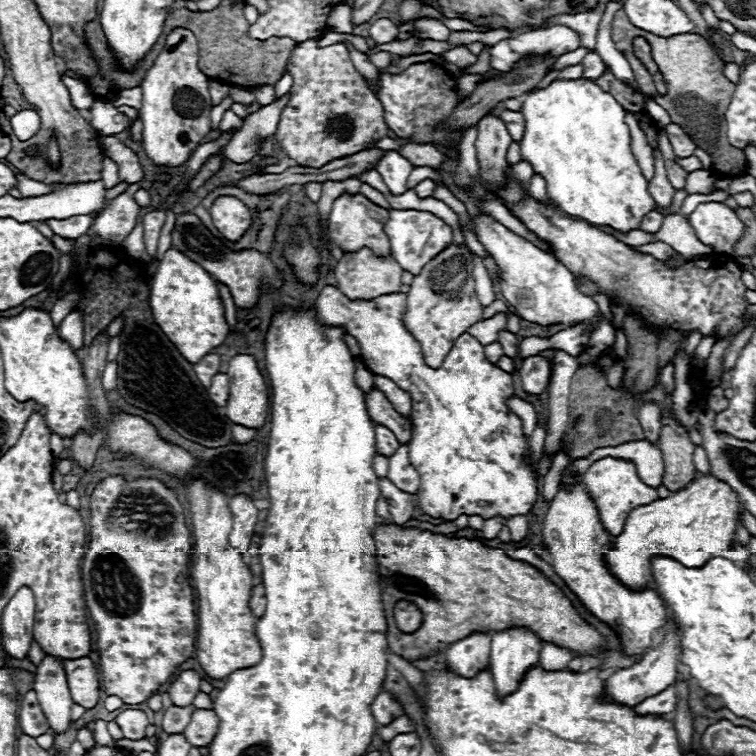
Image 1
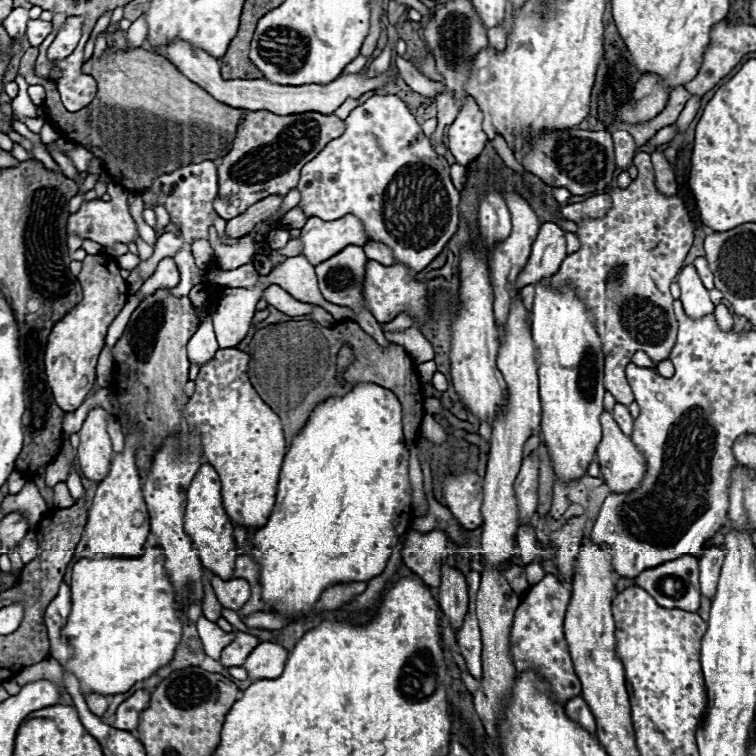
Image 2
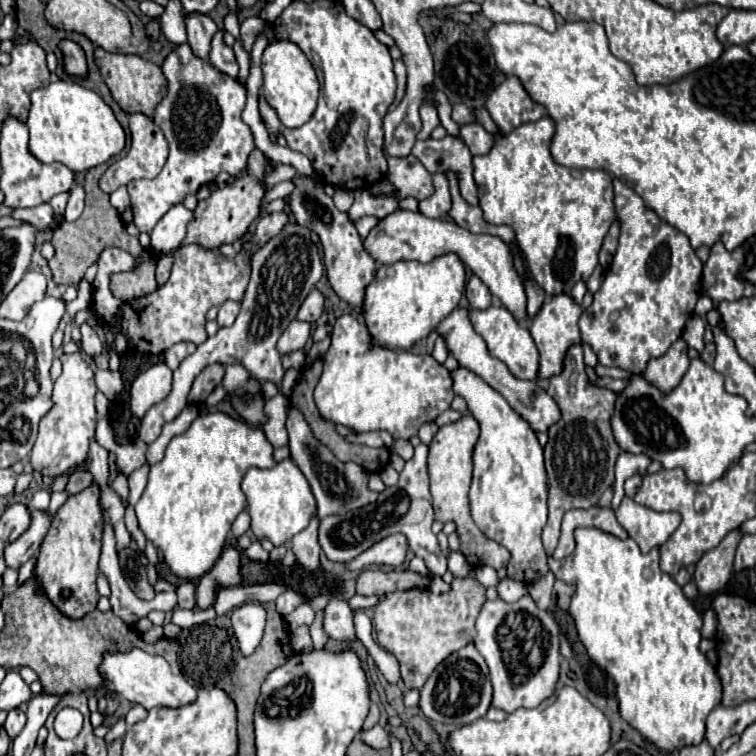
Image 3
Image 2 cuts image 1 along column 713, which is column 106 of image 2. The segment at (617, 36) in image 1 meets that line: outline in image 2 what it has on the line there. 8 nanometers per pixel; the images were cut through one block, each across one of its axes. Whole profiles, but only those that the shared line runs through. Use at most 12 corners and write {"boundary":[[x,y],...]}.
{"boundary":[[108,48],[68,112],[44,86],[64,138],[98,146],[132,192],[228,154],[242,108],[220,104],[164,56]]}

